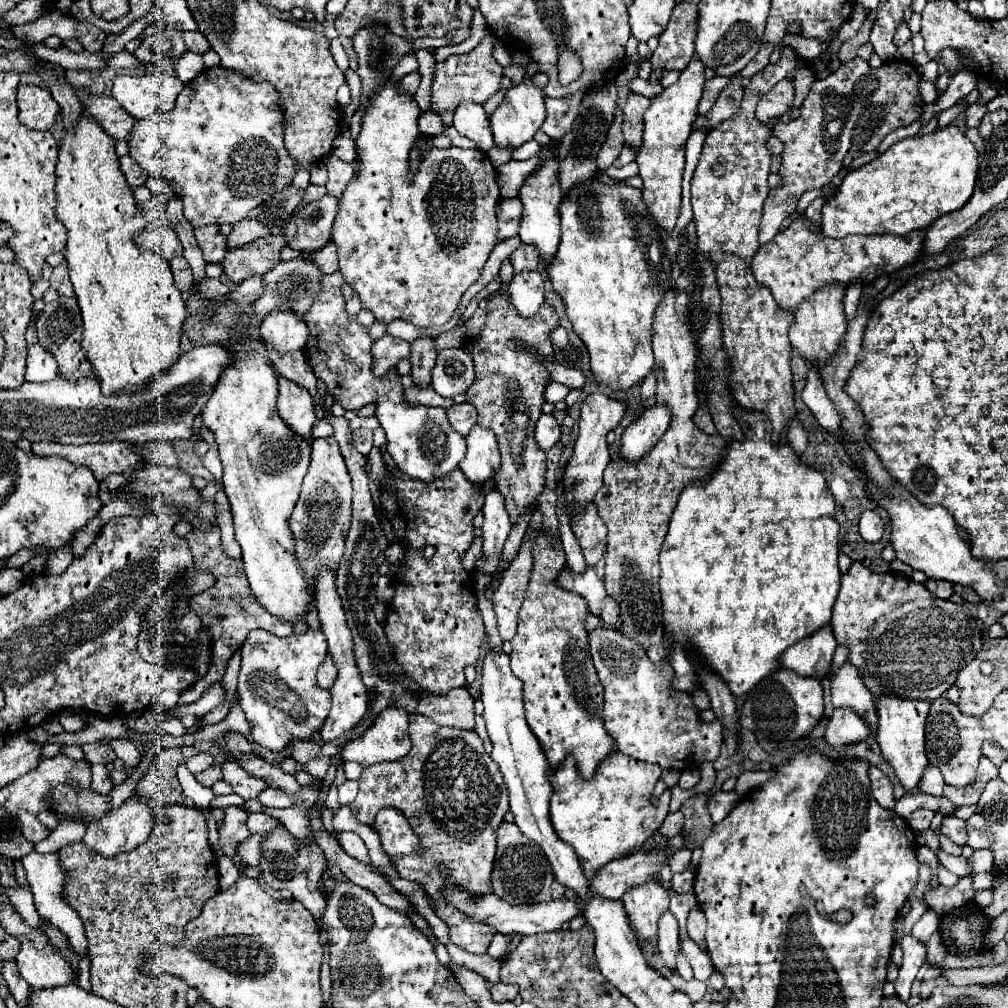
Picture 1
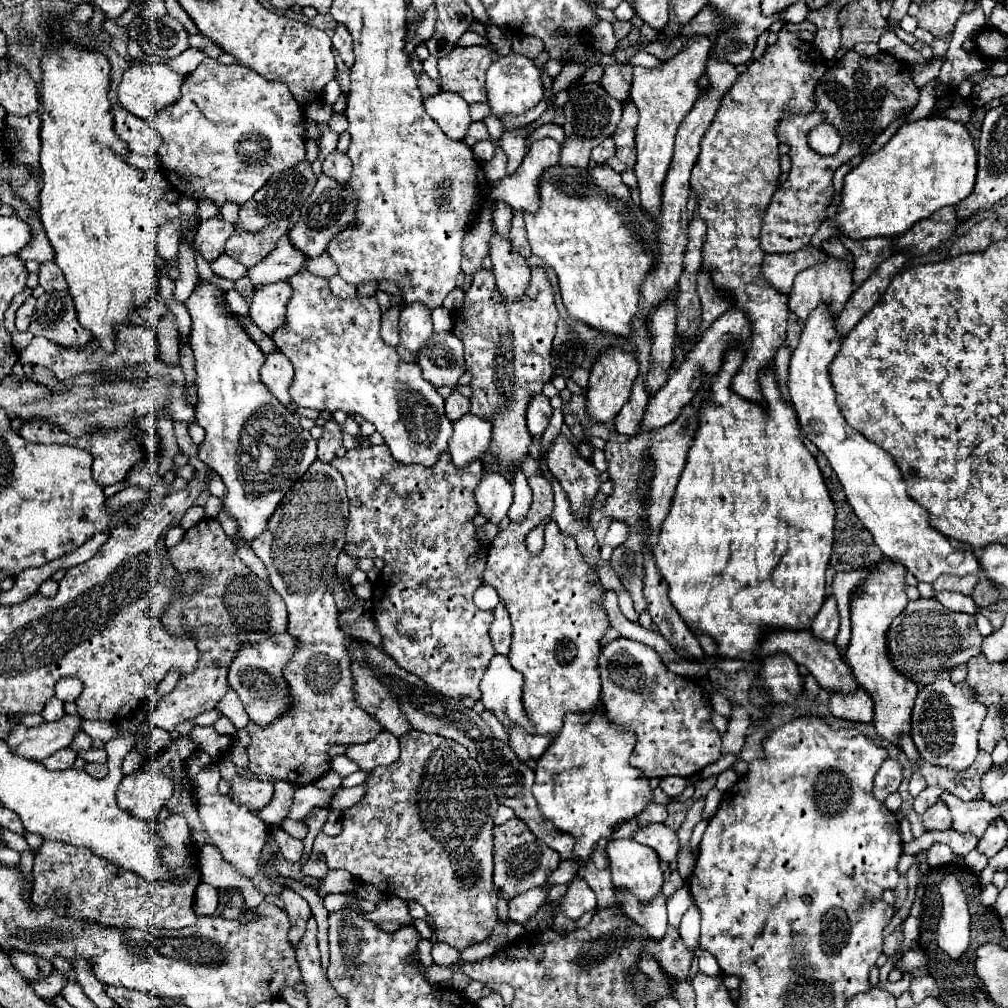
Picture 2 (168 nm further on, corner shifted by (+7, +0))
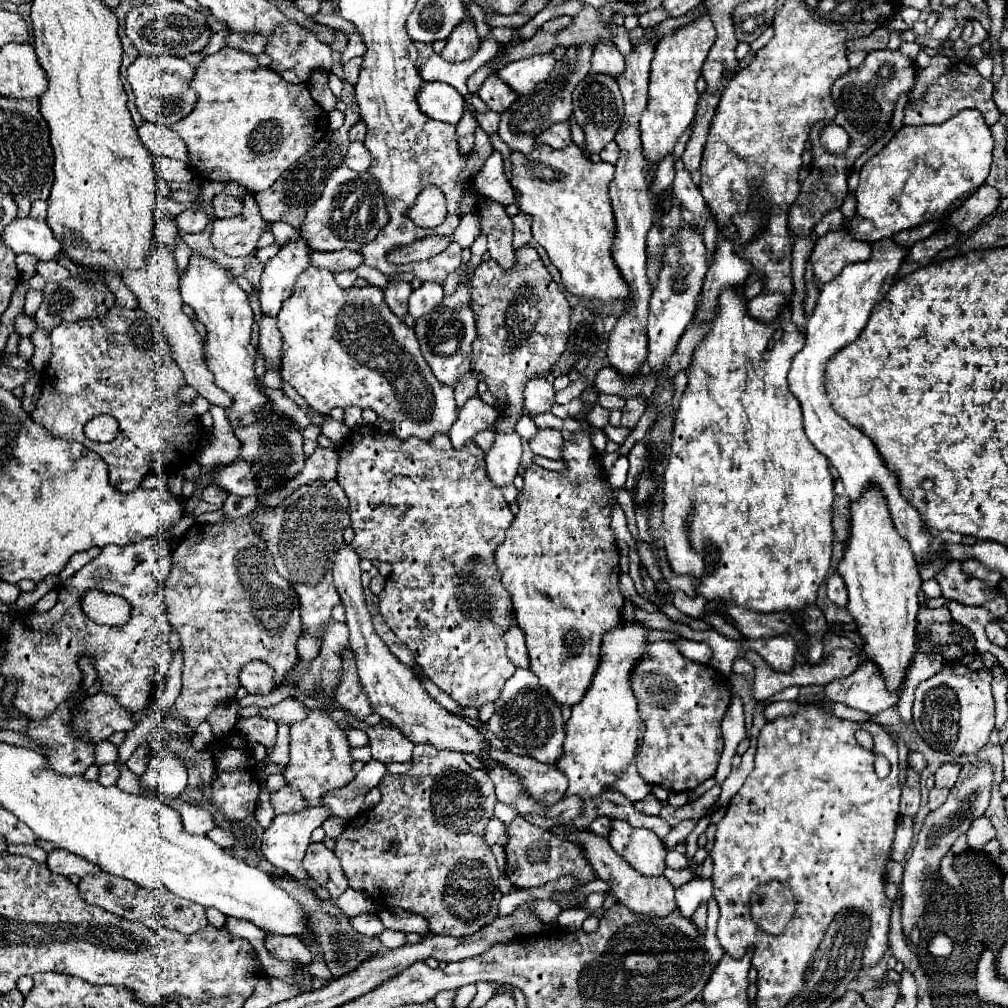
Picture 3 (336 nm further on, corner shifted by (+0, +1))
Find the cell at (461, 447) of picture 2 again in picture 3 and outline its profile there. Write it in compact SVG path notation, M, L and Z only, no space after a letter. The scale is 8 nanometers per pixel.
M471 397L461 409L455 425L451 427L451 443L455 449L463 449L477 433L493 429L497 419L495 407L483 403L479 397Z

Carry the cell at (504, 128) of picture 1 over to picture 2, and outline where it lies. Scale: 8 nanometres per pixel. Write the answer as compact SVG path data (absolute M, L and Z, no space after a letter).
M508 54L504 58L500 58L498 62L494 62L488 68L488 80L486 80L486 90L488 90L488 104L490 104L490 112L494 116L502 116L502 114L522 114L528 112L530 108L534 108L540 100L542 100L542 80L540 80L540 70L534 66L534 62L530 60L528 64L524 64L524 56L518 54Z

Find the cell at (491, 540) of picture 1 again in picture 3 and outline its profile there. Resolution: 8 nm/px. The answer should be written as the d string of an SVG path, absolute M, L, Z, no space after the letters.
M495 433L495 443L485 453L487 463L487 479L493 487L503 489L507 485L513 485L513 479L519 469L521 459L521 437L517 433L511 435L499 435Z

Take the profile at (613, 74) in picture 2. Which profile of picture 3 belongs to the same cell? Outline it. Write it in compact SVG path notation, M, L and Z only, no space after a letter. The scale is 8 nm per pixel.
M595 45L591 57L591 73L603 73L609 77L619 77L625 71L625 57L617 51L615 45Z

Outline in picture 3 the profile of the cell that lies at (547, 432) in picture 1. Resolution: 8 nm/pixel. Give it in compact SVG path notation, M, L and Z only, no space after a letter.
M531 379L525 387L525 409L531 415L549 413L555 405L555 389L545 379Z

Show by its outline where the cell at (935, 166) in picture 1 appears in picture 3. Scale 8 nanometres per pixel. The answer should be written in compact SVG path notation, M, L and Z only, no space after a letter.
M961 111L939 125L901 127L859 171L857 211L847 223L849 235L873 243L903 229L939 221L957 199L985 183L991 149L993 137L979 111Z

